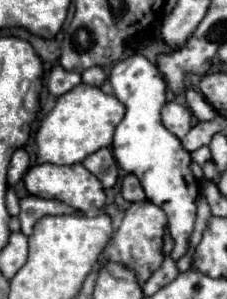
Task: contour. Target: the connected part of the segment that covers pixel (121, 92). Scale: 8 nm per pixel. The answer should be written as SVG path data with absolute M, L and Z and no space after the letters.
M135 54L119 60L111 68L109 82L115 90L115 96L127 106L125 118L115 128L113 156L125 172L137 176L147 200L163 208L163 212L167 214L167 228L175 242L171 258L177 262L189 248L189 236L195 224L195 200L199 196L199 184L189 170L189 152L183 150L181 140L171 134L161 122L161 106L165 104L167 90L165 80L161 78L157 66L153 66L145 56Z

